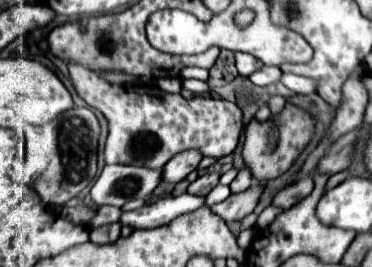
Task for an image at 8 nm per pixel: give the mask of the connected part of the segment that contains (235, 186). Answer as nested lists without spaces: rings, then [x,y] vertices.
[[[245,165],[245,167],[239,171],[239,175],[235,177],[235,181],[233,181],[229,187],[231,187],[233,193],[239,193],[239,191],[245,191],[247,187],[251,187],[251,183],[253,183],[253,175],[251,175],[249,167]]]

